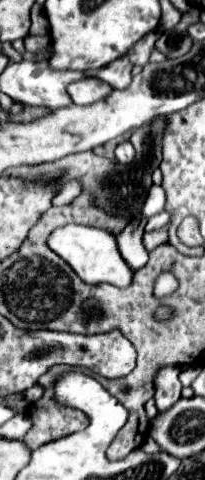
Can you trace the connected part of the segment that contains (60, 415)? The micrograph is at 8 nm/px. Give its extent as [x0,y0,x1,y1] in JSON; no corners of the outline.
[23,365,89,450]

